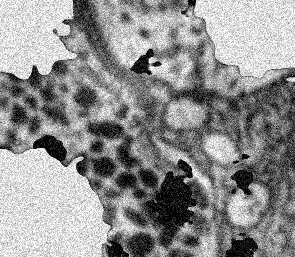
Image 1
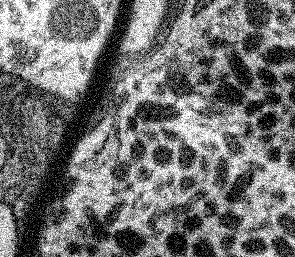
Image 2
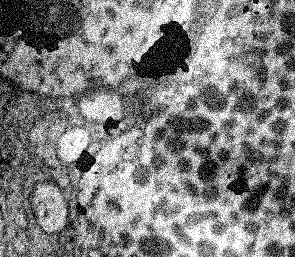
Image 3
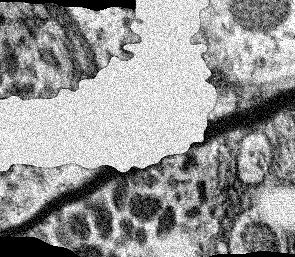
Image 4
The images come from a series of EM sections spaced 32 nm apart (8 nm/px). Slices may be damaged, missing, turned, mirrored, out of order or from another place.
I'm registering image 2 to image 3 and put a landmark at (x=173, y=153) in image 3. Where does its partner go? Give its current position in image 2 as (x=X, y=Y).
(x=150, y=143)

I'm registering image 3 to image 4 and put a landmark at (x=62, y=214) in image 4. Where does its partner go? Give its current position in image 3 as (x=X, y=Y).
(x=245, y=255)

